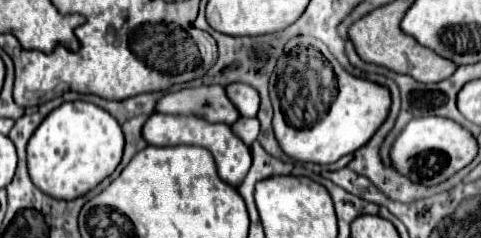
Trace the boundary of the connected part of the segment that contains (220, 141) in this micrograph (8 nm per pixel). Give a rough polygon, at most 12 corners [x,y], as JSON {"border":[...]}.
{"border":[[155,112],[143,126],[153,146],[207,148],[219,176],[239,186],[249,148],[227,124]]}

